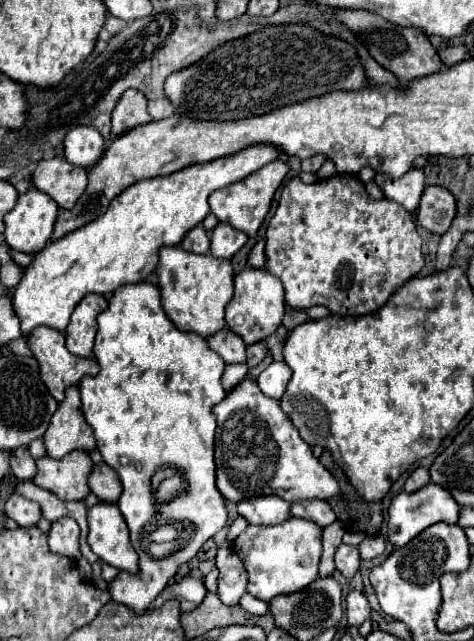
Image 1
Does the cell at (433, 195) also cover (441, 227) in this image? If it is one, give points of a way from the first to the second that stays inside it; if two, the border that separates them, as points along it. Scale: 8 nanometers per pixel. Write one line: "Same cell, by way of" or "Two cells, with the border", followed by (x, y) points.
Same cell, by way of (425, 210)

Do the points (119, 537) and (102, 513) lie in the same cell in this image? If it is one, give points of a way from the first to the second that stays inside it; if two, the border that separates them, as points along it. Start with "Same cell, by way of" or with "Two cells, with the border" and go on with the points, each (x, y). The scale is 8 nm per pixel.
Same cell, by way of (118, 537)

